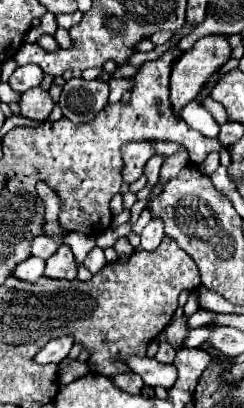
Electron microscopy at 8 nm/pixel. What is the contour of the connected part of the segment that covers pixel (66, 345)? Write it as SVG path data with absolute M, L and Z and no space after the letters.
M64 335L64 337L50 339L50 341L40 349L40 353L34 357L34 361L40 363L40 365L46 365L46 363L60 363L62 359L68 357L72 345L74 345L72 335Z

